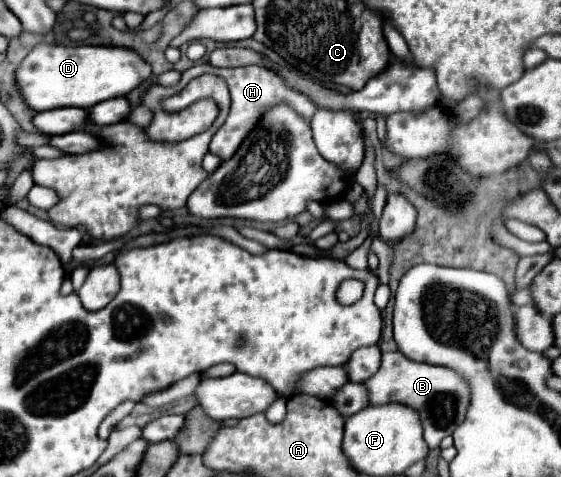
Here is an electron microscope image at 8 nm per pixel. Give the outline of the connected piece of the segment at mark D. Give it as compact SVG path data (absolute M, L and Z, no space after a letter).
M38 45L16 69L16 85L24 105L30 111L48 111L58 107L88 109L104 99L122 97L150 77L150 65L134 51L122 47L62 47Z

